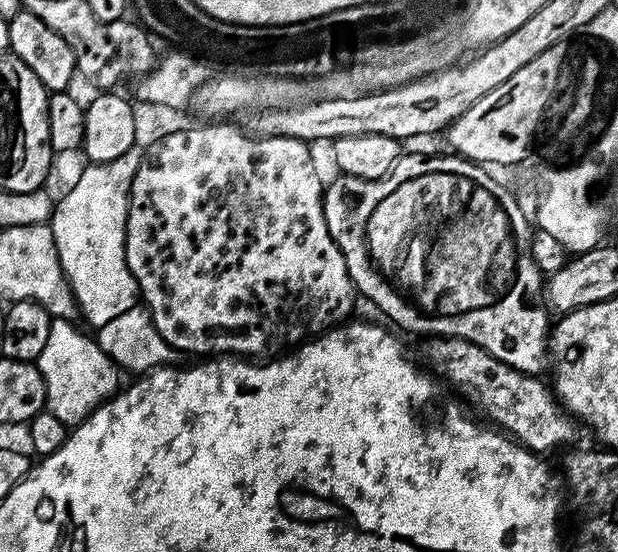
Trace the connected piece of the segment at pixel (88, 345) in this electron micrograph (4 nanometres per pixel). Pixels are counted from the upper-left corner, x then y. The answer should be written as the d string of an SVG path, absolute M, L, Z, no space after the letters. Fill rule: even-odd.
M53 319L45 348L34 361L46 382L45 410L70 429L80 424L96 407L119 390L120 369L96 343L93 336L78 331L69 319Z

